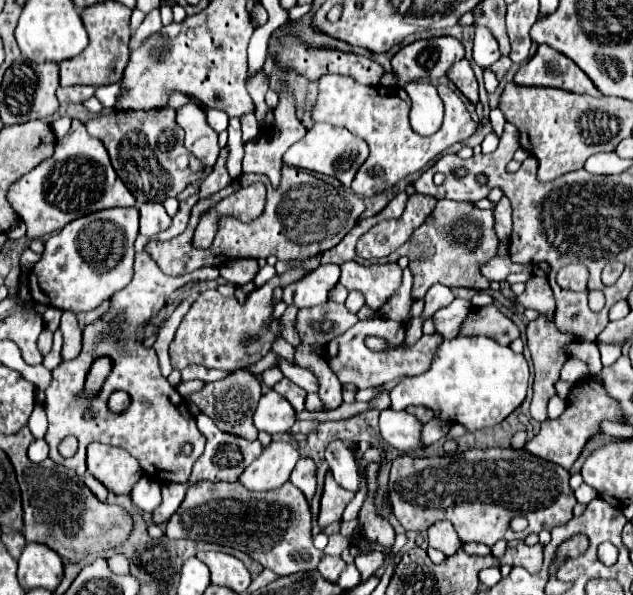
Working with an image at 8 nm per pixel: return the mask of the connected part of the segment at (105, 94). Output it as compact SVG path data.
M116 83L99 87L96 90L95 95L96 98L102 102L102 106L104 106L104 108L112 108L112 106L116 104L118 94L122 94L122 92L124 92L124 88L122 88L120 83Z

